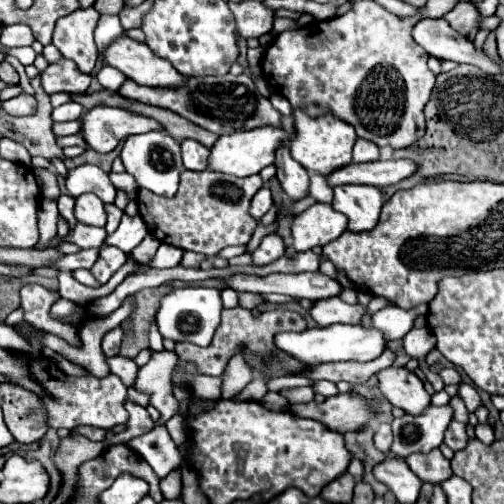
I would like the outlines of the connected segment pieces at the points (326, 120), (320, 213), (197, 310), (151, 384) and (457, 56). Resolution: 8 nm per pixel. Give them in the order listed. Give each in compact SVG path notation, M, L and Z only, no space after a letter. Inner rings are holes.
M294 111L294 137L290 139L292 157L308 171L328 175L330 171L344 167L352 161L352 145L356 141L356 131L348 123L334 119L334 115L324 115L322 119L310 119L306 111Z
M314 203L292 223L292 239L296 251L308 251L316 245L326 245L342 235L346 215L334 211L328 203Z
M206 287L174 289L160 301L156 325L162 333L162 337L166 337L166 339L172 339L176 343L188 341L188 343L206 347L212 341L212 335L220 323L222 309L224 307L222 307L222 299L220 299L220 289L206 289Z
M160 351L154 353L152 359L138 369L134 389L150 399L150 405L154 405L162 419L158 425L164 425L172 415L178 413L178 399L172 395L170 385L170 369L178 363L178 355L174 351Z
M420 19L412 29L412 37L432 57L450 59L456 63L470 63L486 73L500 71L500 67L488 55L476 51L474 45L466 37L456 33L444 19Z

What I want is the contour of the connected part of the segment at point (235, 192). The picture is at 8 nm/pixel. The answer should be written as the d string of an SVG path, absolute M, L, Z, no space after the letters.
M208 169L206 171L182 171L180 189L172 199L154 195L152 191L146 191L146 189L138 189L136 203L138 203L140 215L146 221L152 237L156 237L162 243L180 247L180 249L190 249L190 251L198 251L208 257L214 257L220 249L224 249L228 245L246 245L252 239L252 233L254 233L258 221L252 219L248 209L250 209L250 199L254 197L254 193L260 187L262 187L260 175L250 175L250 177L240 179L240 177L232 177L232 175L224 175L224 173L214 173Z

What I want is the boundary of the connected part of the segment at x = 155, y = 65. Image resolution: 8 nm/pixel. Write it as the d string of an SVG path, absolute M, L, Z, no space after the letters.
M126 35L118 37L106 51L104 63L120 69L128 79L148 87L182 87L186 75L178 75L172 63L158 59L144 43L138 43Z

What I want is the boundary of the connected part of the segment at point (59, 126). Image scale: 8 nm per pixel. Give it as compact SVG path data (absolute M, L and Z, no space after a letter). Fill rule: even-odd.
M68 121L68 123L54 123L56 135L74 135L80 131L80 121Z

